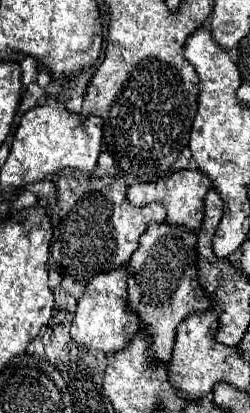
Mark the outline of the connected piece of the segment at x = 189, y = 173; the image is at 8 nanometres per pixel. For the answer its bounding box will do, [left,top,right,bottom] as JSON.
[126,170,212,232]

